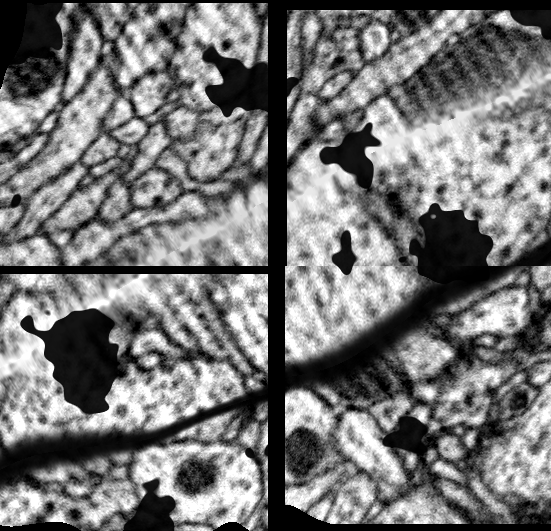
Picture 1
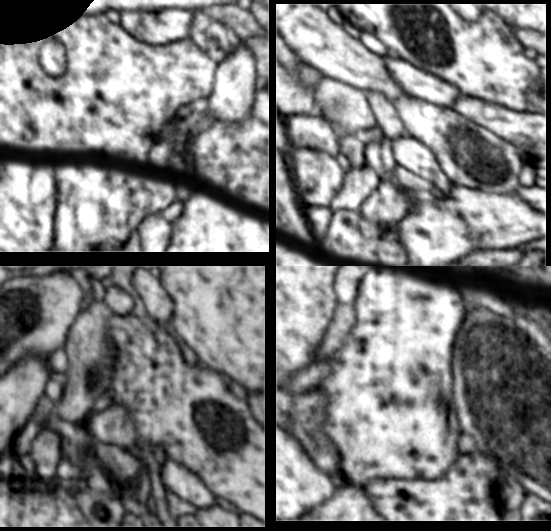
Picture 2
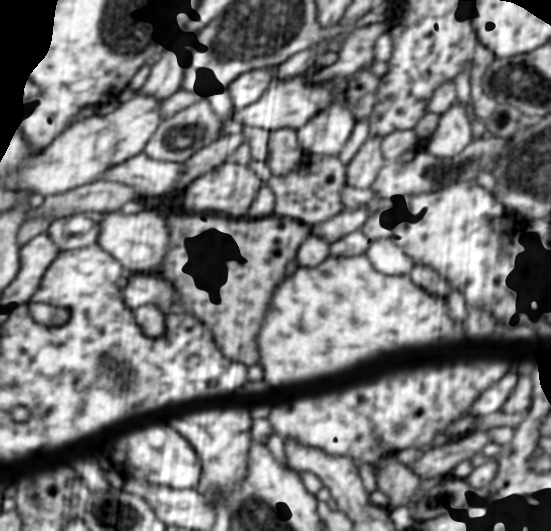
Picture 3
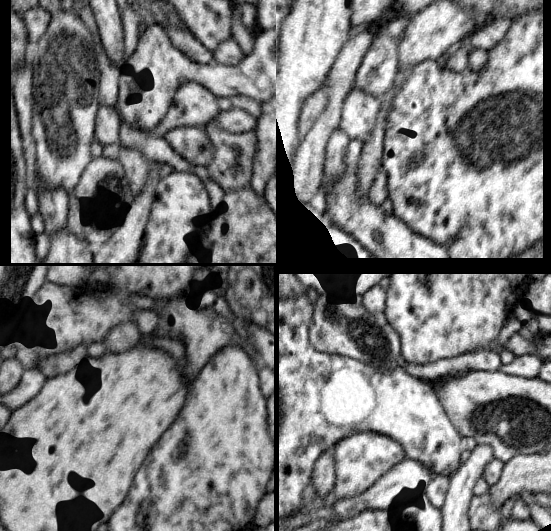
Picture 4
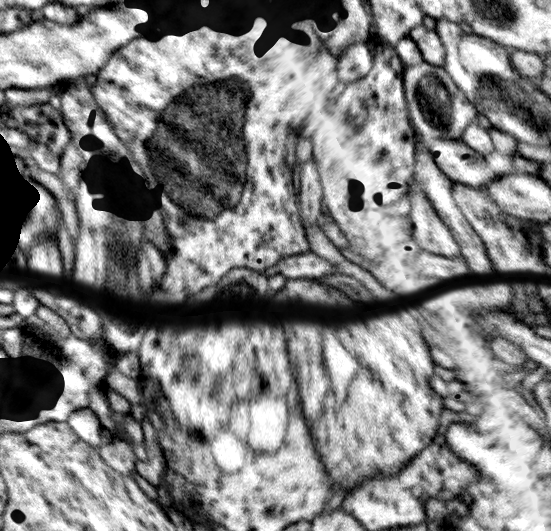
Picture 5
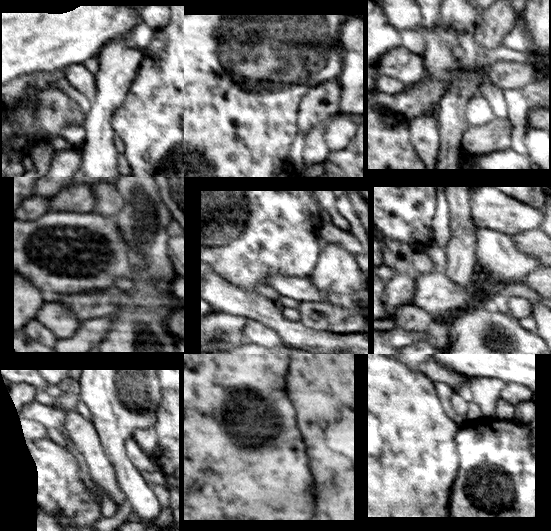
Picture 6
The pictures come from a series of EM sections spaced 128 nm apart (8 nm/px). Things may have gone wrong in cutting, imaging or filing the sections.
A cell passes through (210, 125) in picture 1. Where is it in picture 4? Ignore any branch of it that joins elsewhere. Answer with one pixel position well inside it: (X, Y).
(229, 168)

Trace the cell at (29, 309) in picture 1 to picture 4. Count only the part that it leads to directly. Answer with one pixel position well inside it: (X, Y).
(499, 148)

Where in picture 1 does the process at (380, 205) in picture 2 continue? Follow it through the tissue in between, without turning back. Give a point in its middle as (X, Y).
(181, 122)

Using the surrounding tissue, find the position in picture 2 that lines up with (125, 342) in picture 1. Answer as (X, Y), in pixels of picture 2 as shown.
(164, 138)

